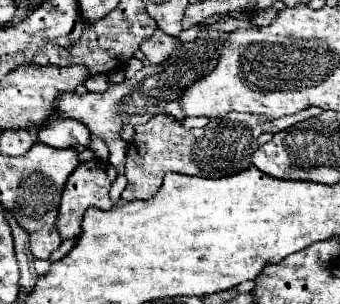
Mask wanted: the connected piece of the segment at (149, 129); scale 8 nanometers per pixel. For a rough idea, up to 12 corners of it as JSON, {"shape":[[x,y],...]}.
{"shape":[[231,112],[205,128],[165,114],[135,128],[125,202],[165,172],[223,178],[251,166],[259,134],[317,116]]}

